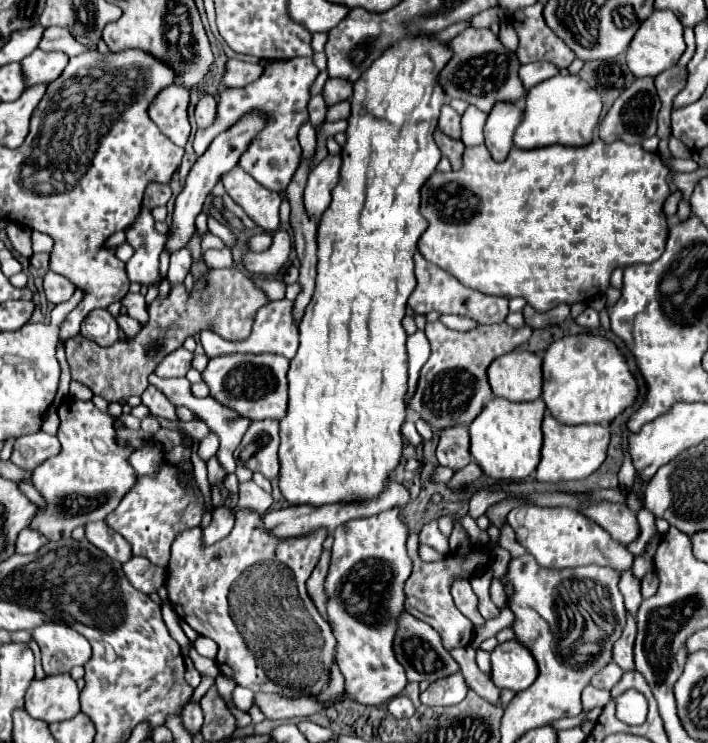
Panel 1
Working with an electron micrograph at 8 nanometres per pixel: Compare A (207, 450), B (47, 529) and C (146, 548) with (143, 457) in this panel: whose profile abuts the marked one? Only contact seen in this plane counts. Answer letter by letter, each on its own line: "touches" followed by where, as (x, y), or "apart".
A: apart
B: touches (132, 465)
C: touches (155, 472)

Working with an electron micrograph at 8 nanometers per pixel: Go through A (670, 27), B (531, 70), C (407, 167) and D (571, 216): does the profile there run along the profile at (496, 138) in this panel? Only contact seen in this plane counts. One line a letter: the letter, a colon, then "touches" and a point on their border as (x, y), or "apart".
A: apart
B: apart
C: apart
D: touches (493, 158)

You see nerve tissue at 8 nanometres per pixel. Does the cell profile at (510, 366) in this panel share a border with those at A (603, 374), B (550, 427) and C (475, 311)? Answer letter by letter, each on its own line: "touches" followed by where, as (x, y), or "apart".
A: touches (542, 375)
B: apart
C: apart

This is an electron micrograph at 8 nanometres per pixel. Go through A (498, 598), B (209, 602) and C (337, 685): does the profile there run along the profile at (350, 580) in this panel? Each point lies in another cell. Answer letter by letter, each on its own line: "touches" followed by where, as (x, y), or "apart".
A: apart
B: touches (333, 637)
C: touches (341, 674)

